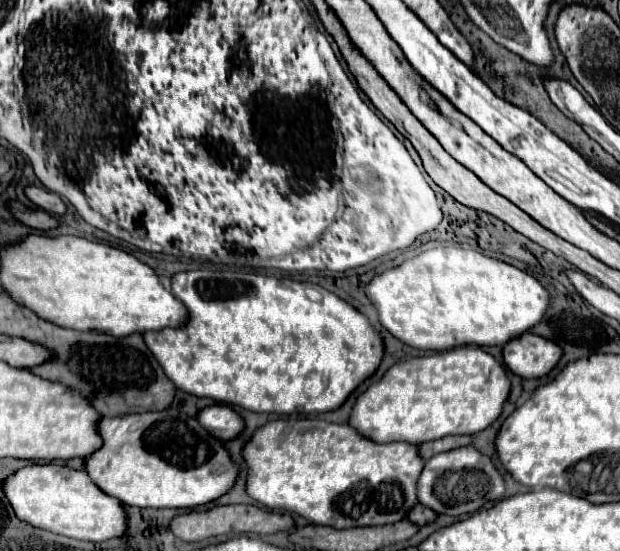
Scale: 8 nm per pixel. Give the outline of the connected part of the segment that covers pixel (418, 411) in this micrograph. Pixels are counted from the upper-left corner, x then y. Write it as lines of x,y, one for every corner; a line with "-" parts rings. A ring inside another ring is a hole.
457,347
431,357
413,357
395,363
355,399
349,427
375,443
405,441
415,445
445,435
469,435
501,415
509,389
503,365
483,349

